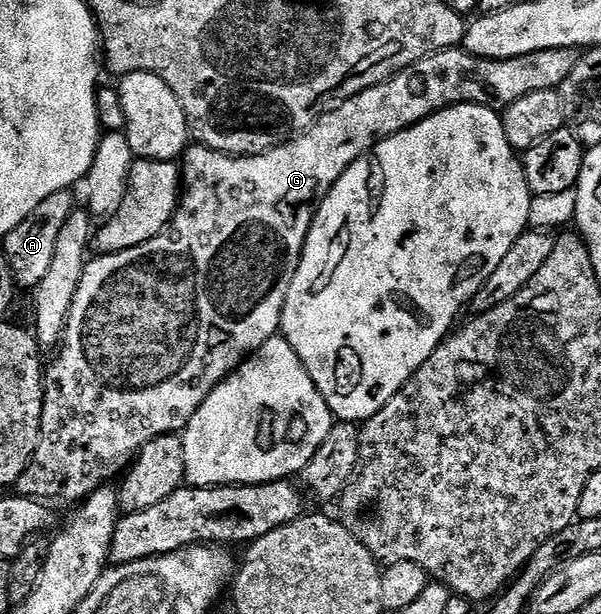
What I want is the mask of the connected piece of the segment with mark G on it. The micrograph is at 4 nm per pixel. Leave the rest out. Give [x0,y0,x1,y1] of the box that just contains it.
[16,49,579,503]

